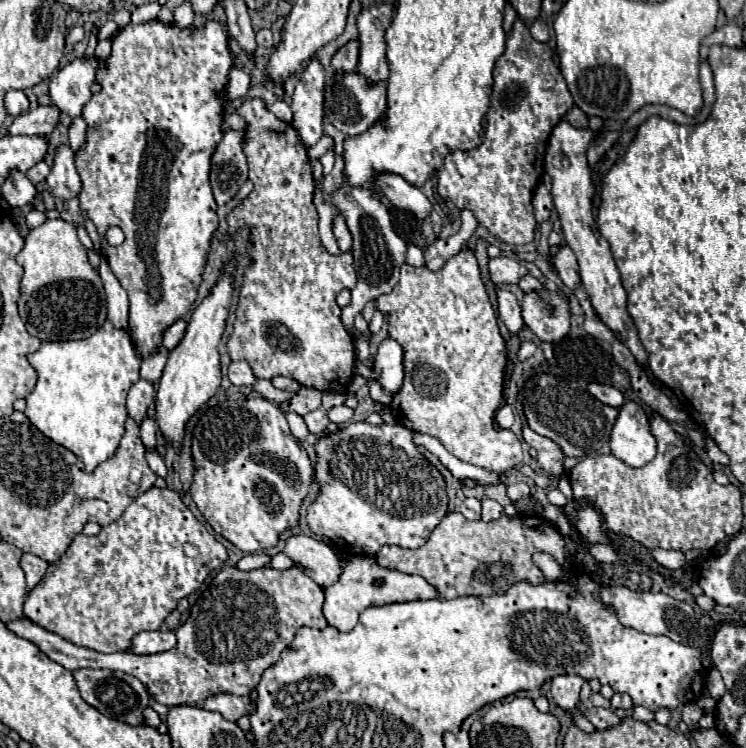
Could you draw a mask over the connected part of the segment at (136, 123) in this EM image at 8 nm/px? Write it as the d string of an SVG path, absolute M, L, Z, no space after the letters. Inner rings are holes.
M158 18L144 22L144 24L126 24L122 26L116 36L112 38L112 52L108 58L104 58L104 66L98 68L96 72L96 82L102 86L102 90L98 94L94 94L88 104L82 108L82 118L88 124L86 130L86 142L80 150L76 150L76 170L80 174L82 180L82 192L78 194L80 198L80 210L82 214L86 214L98 234L100 234L100 250L104 252L114 276L118 278L118 282L122 284L122 288L128 292L130 298L130 338L138 350L138 356L146 356L150 352L156 350L156 346L162 344L162 332L178 318L184 318L198 294L198 286L202 282L202 274L208 262L208 252L210 252L210 242L214 238L214 232L218 230L218 216L216 216L216 202L212 196L212 188L210 188L210 160L212 154L216 152L216 146L222 140L222 116L228 110L228 102L224 98L226 92L226 84L228 84L228 72L234 68L232 62L232 54L230 54L230 46L228 46L228 32L224 30L224 26L218 20L206 20L202 26L194 28L178 28L174 22L162 22ZM110 226L118 226L122 228L126 240L120 246L110 246L106 242L106 230Z

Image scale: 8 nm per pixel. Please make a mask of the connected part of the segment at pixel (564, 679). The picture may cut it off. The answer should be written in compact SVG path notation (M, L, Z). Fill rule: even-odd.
M556 676L552 678L552 698L554 702L572 716L574 724L578 728L582 728L584 732L592 732L594 726L582 718L582 714L578 712L578 702L580 702L580 686L584 684L584 680L580 676Z

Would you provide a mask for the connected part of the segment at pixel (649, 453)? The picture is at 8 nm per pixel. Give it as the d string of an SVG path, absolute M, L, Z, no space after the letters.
M628 400L620 406L610 434L610 448L612 456L632 468L642 468L656 456L656 440L650 434L648 416L636 402Z

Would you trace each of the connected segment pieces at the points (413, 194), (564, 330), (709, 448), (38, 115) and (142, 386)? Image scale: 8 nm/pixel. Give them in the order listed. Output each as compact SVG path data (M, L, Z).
M382 174L378 178L378 186L396 208L414 214L418 220L424 220L430 216L432 212L430 200L418 188L410 186L404 178L396 174Z
M550 290L530 292L522 300L522 318L526 326L542 340L556 342L570 332L568 302Z
M704 435L704 440L706 442L706 452L711 461L715 464L728 466L730 463L729 457L722 452L716 443L711 438L707 437L707 435Z
M38 106L26 114L16 116L14 122L8 126L8 136L46 136L54 130L58 116L58 108Z
M138 380L130 392L128 392L128 414L140 424L142 418L146 416L146 410L148 406L154 402L154 396L156 396L156 390L154 386L148 382L148 380Z

